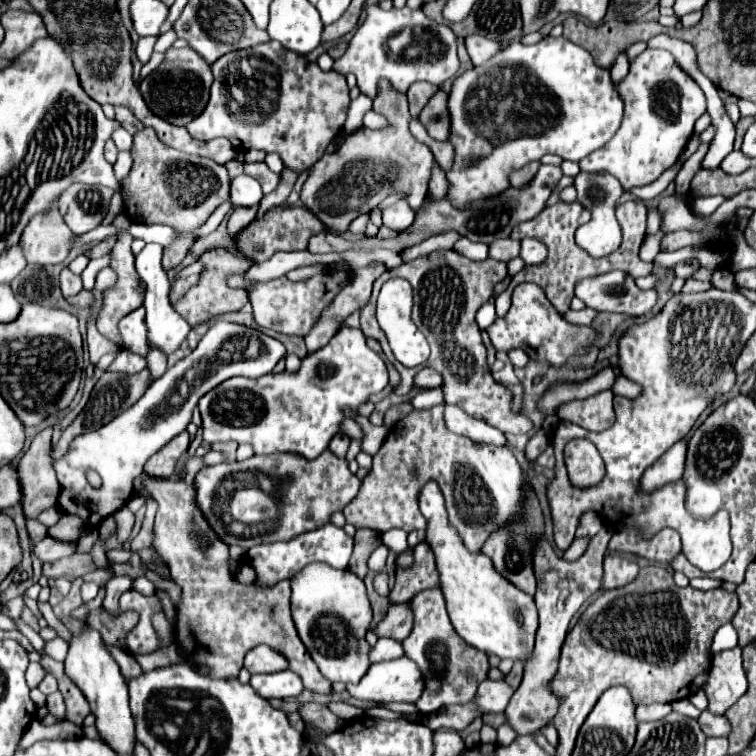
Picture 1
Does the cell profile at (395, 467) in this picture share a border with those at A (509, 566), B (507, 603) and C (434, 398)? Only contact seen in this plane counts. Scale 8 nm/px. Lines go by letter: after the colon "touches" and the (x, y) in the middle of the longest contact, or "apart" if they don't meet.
A: touches (496, 529)
B: touches (446, 512)
C: touches (428, 408)

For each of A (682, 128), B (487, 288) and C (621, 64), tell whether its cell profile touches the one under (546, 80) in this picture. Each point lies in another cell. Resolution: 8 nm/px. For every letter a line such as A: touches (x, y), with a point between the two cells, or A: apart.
A: touches (617, 128)
B: apart
C: touches (610, 76)

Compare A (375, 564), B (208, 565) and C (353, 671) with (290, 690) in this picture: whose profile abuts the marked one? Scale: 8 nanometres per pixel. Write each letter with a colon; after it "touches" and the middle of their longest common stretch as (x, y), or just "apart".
A: apart
B: touches (299, 677)
C: apart

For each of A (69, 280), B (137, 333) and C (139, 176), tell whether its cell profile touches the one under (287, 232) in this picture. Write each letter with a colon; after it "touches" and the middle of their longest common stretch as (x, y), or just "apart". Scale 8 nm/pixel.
A: apart
B: apart
C: apart

